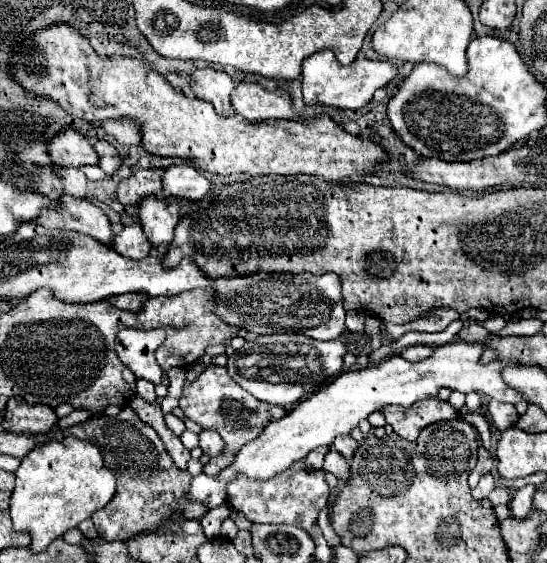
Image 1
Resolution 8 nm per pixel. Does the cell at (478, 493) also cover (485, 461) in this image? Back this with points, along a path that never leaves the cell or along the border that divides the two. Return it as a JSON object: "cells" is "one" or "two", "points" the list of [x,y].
{"cells":"two","points":[[471,489],[474,489],[478,485],[480,478],[484,476],[484,474],[494,473]]}

